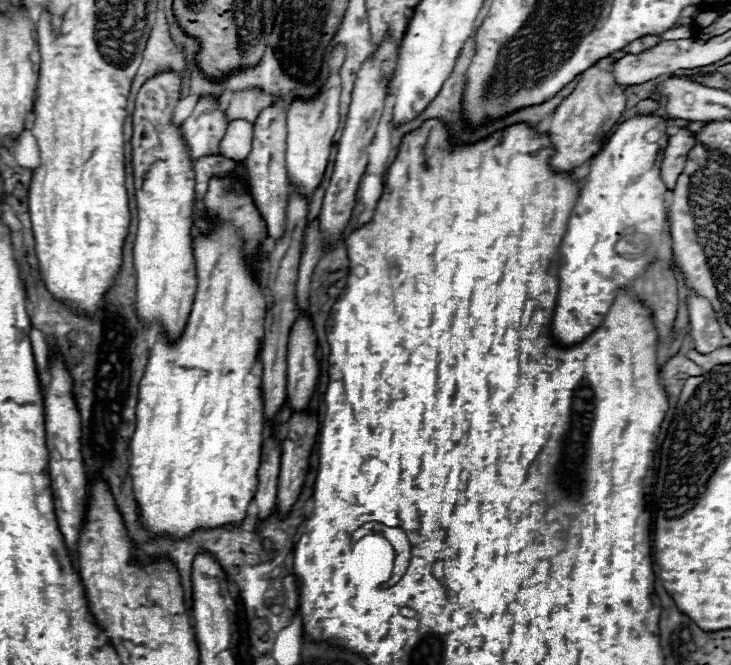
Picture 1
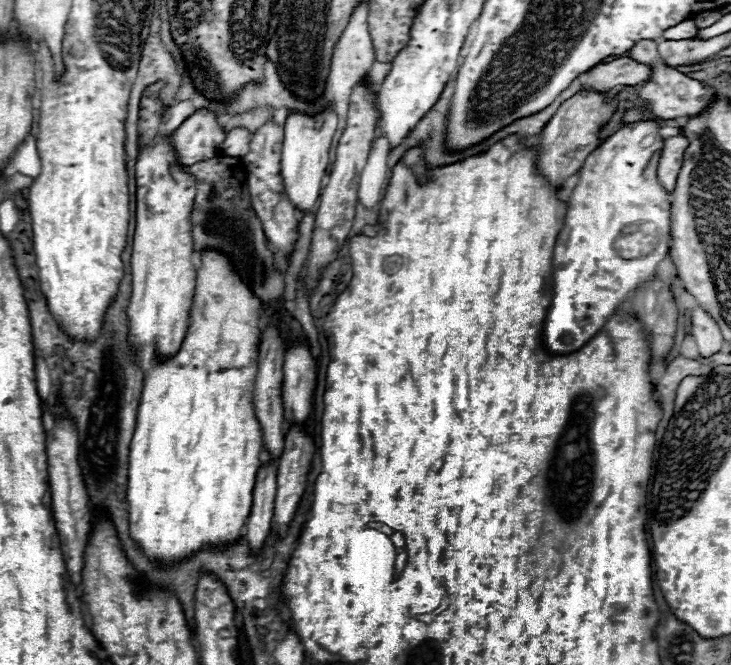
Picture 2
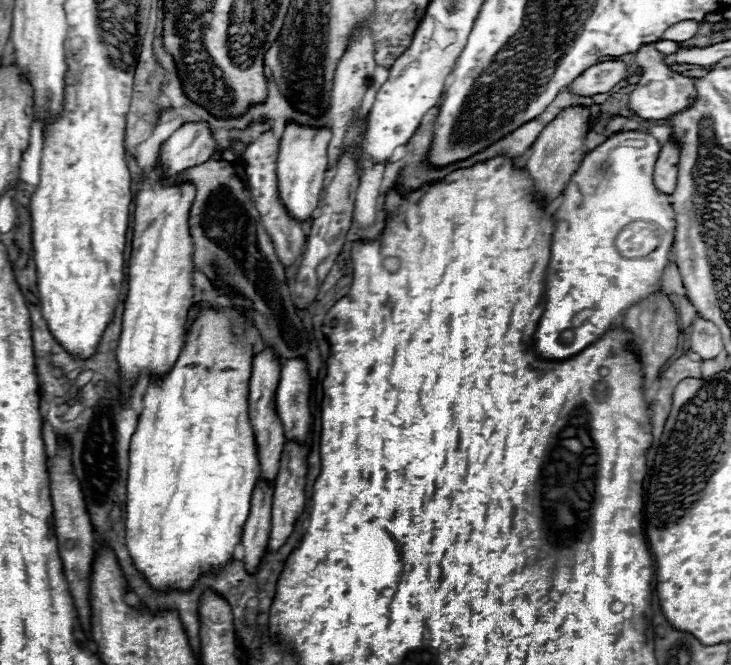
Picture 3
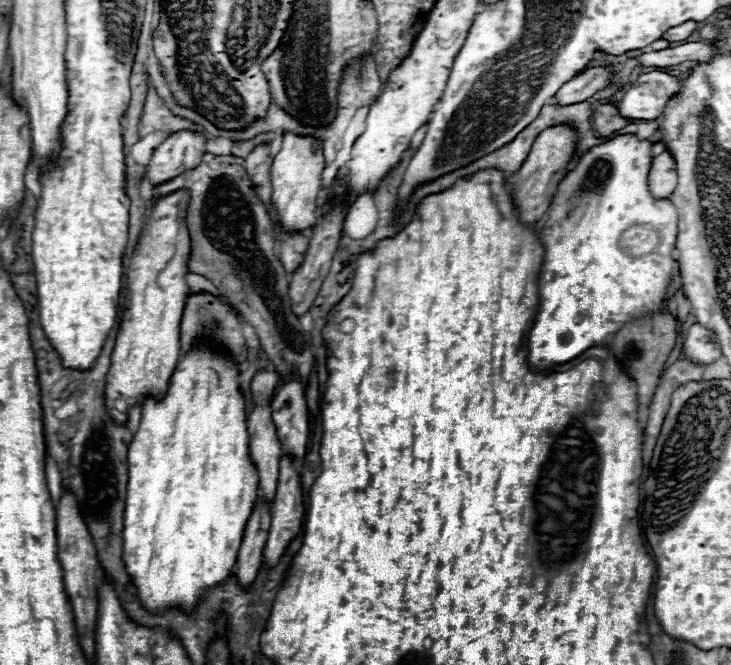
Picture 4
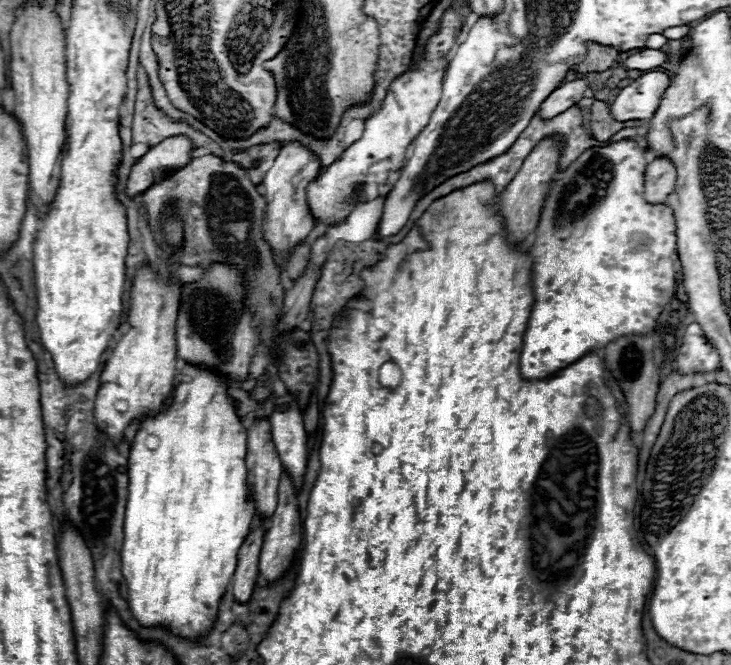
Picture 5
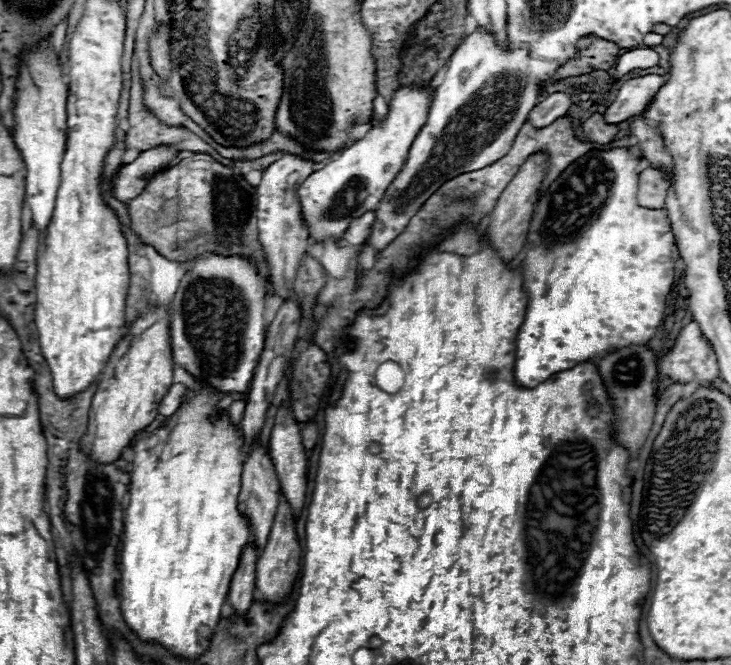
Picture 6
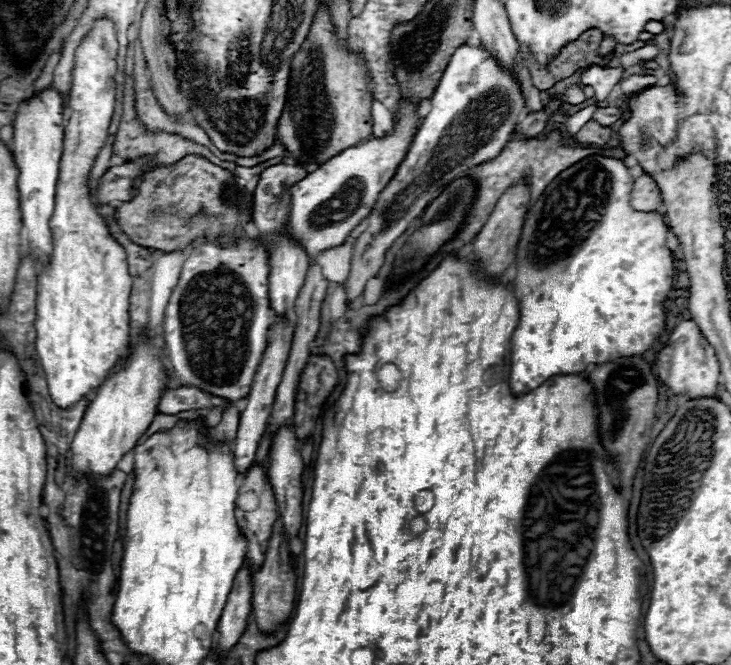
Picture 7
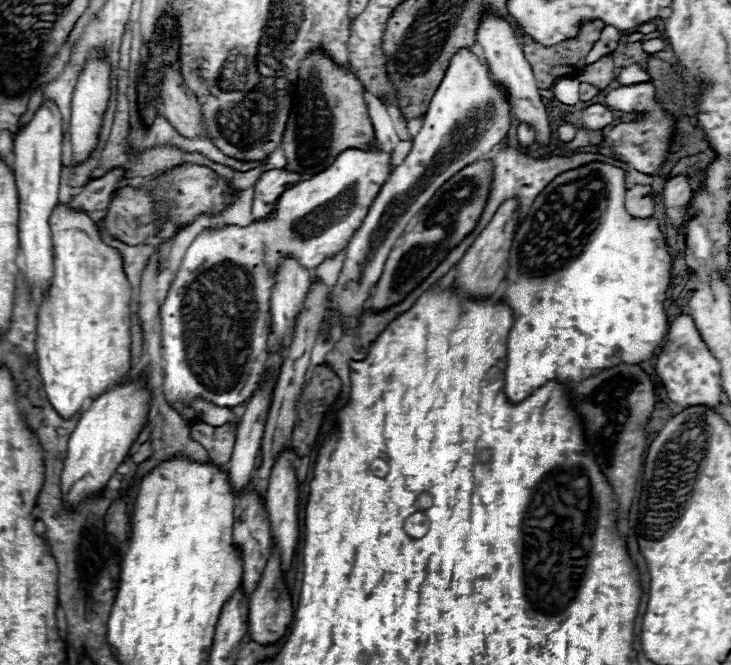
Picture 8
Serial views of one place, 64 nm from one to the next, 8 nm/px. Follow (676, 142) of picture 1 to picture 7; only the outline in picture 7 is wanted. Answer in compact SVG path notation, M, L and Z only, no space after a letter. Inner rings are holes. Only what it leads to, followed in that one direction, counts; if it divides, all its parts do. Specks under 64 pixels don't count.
M644 172L636 180L630 204L632 204L634 210L642 210L642 212L652 212L652 210L660 208L662 194L660 194L660 188L658 188L656 180L648 172Z

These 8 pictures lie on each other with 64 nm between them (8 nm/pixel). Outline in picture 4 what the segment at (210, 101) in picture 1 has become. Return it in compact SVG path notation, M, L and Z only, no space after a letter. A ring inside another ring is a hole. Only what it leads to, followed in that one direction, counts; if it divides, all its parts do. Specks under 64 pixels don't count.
M178 130L154 150L152 160L146 168L146 178L152 184L166 182L182 174L186 168L198 166L204 154L206 154L204 132Z

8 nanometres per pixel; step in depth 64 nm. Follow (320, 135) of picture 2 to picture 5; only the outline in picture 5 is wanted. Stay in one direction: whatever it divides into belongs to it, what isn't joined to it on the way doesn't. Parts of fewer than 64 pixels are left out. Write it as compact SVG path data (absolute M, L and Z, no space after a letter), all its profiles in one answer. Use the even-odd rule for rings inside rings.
M288 142L282 146L278 158L274 160L272 168L266 172L262 186L260 186L260 194L266 200L266 224L264 224L264 236L266 242L278 250L282 254L282 262L280 266L284 268L284 258L288 256L288 252L302 242L310 230L314 228L314 216L310 212L310 206L306 204L306 188L310 182L314 182L320 174L322 162L320 158L308 150L306 146L302 146L300 142Z

